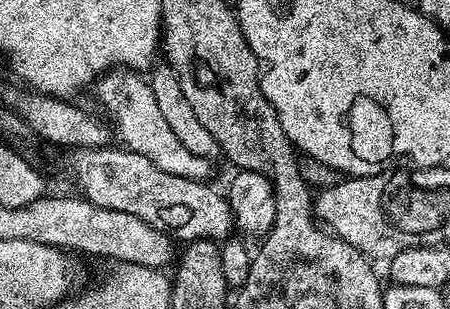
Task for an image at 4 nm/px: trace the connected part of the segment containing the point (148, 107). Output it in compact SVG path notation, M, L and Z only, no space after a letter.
M107 73L98 80L99 103L107 110L113 124L113 135L126 150L141 153L141 157L149 157L157 169L165 173L173 173L173 177L206 180L212 164L206 159L197 157L177 141L173 129L161 117L157 101L153 98L150 82L139 73Z

